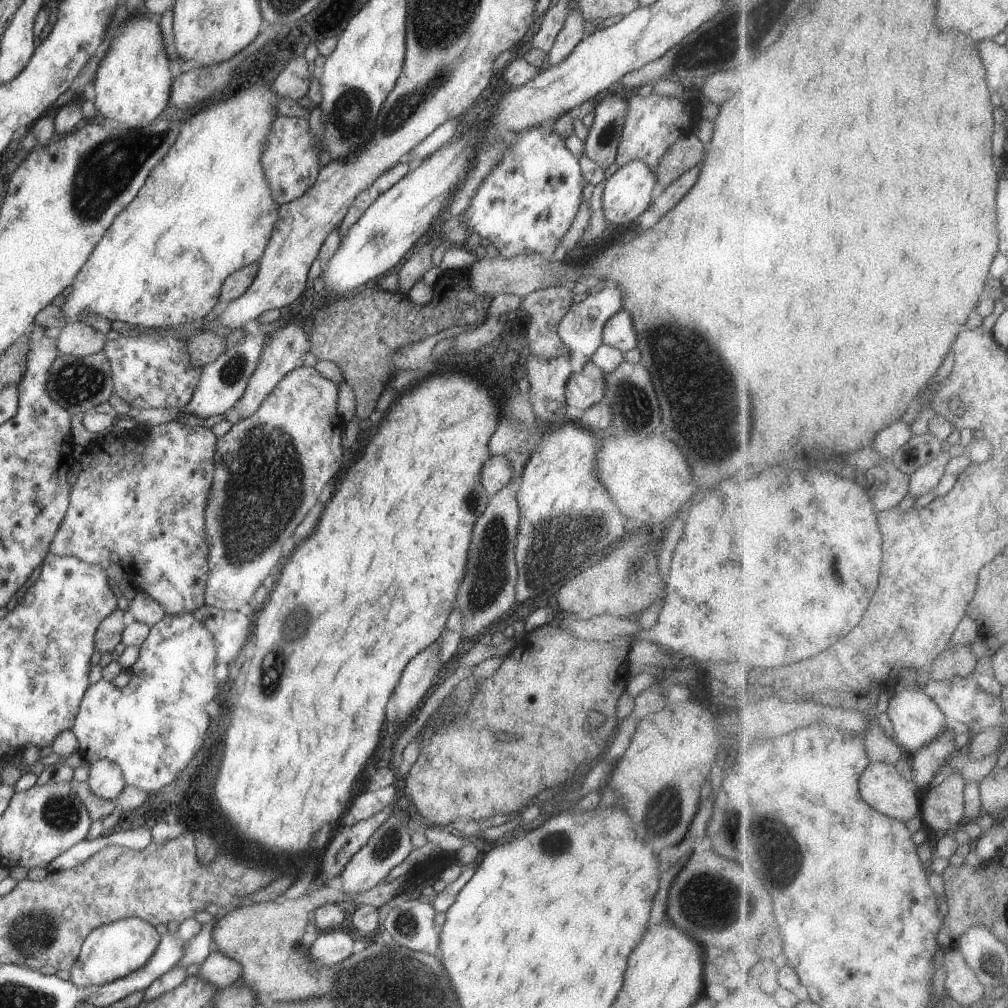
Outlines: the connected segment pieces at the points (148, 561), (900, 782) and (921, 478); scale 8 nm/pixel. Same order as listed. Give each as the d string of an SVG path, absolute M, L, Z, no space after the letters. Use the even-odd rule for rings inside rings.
M179 420L156 427L154 436L152 436L152 432L140 432L140 430L128 432L128 440L126 442L122 438L109 442L105 433L98 436L90 448L86 446L86 452L82 454L81 459L78 461L82 466L82 470L78 475L78 479L70 488L68 510L66 510L66 516L64 516L60 528L58 528L50 543L50 552L58 554L58 556L76 556L76 558L88 562L88 564L100 564L102 560L110 556L111 552L116 552L116 556L119 556L118 563L123 565L124 572L130 580L133 590L141 590L152 596L166 610L166 615L178 616L178 614L184 614L184 612L193 613L198 610L205 604L206 583L208 582L208 574L210 574L210 568L208 568L208 544L206 544L205 512L206 506L208 506L210 490L212 490L212 482L214 482L213 460L216 441L216 435L208 427L193 427L181 423ZM136 448L140 448L142 452L140 454L134 452Z
M872 763L862 776L864 800L876 810L910 822L922 814L922 800L895 764Z
M944 452L937 456L934 462L920 467L918 472L912 475L910 494L914 498L922 498L922 496L930 494L932 490L936 490L940 486L940 480L946 475L946 466L950 464L953 457L950 452Z

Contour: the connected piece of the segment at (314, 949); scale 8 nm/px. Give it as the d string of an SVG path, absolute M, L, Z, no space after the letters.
M341 928L328 932L319 931L317 939L308 950L308 958L318 966L330 968L352 955L352 944L356 937L353 933L342 931Z

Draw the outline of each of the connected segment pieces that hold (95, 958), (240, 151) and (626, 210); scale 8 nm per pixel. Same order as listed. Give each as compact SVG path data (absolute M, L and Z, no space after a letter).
M127 918L93 930L82 943L80 954L71 968L71 981L78 988L102 986L142 968L154 956L161 934L157 927L141 918Z
M264 78L250 88L239 90L232 97L224 97L224 100L211 102L207 106L201 107L198 111L190 113L188 120L182 120L178 123L176 142L172 144L168 154L165 154L164 158L152 168L146 182L144 182L144 188L136 194L132 204L128 204L128 208L124 208L124 212L120 212L114 218L114 222L106 230L104 238L92 250L88 262L82 266L82 270L76 276L76 280L72 284L72 292L66 296L66 302L62 306L66 323L78 321L78 318L84 314L96 314L96 316L102 316L109 321L128 322L128 324L137 326L144 331L174 330L182 324L192 324L196 323L196 320L204 320L204 316L216 306L224 280L244 266L259 263L266 246L268 246L268 240L272 236L274 224L278 222L279 209L279 205L270 192L270 186L266 182L266 174L264 174L264 166L262 166L262 152L264 152L264 142L268 138L272 122L278 118L276 104L280 102L280 98L276 96L276 92L272 92L272 83L265 84L263 80Z
M631 160L616 170L609 179L604 179L602 183L604 184L602 202L606 220L609 224L624 226L636 222L638 216L649 209L653 199L652 191L658 180L647 164L641 160Z

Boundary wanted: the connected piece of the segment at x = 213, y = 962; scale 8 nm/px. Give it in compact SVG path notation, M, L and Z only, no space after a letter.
M214 950L198 968L197 976L216 988L226 988L242 976L242 966L224 953Z

